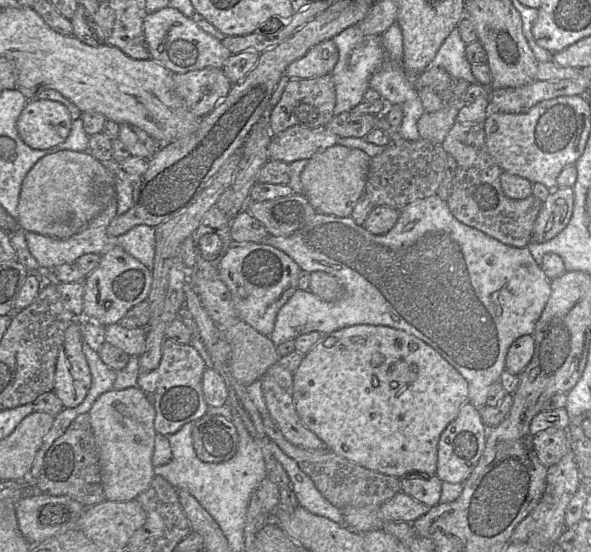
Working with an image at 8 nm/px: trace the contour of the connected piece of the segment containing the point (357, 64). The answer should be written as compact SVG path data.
M357 25L346 28L332 40L338 49L338 61L331 72L336 92L334 107L334 116L336 116L350 111L363 101L364 94L369 88L369 80L384 63L386 53L382 46L381 35L365 35Z

